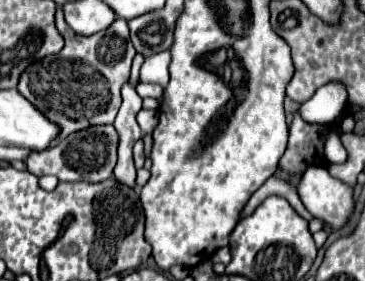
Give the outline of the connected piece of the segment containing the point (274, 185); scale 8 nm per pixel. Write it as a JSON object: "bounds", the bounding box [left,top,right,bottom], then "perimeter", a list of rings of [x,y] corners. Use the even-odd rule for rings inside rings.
{"bounds":[241,175,311,221],"perimeter":[[[279,175],[269,177],[269,179],[265,181],[265,185],[261,185],[261,187],[253,193],[253,197],[251,197],[251,199],[249,199],[249,203],[245,205],[245,209],[243,209],[245,213],[243,213],[241,217],[251,215],[251,213],[255,211],[255,207],[257,207],[263,199],[267,199],[269,195],[281,195],[281,197],[285,197],[285,199],[293,205],[293,209],[295,209],[303,219],[311,221],[311,215],[309,215],[309,211],[303,207],[301,199],[299,199],[299,195],[297,195],[295,185],[291,185],[287,179],[283,179],[283,177],[279,177]]]}

